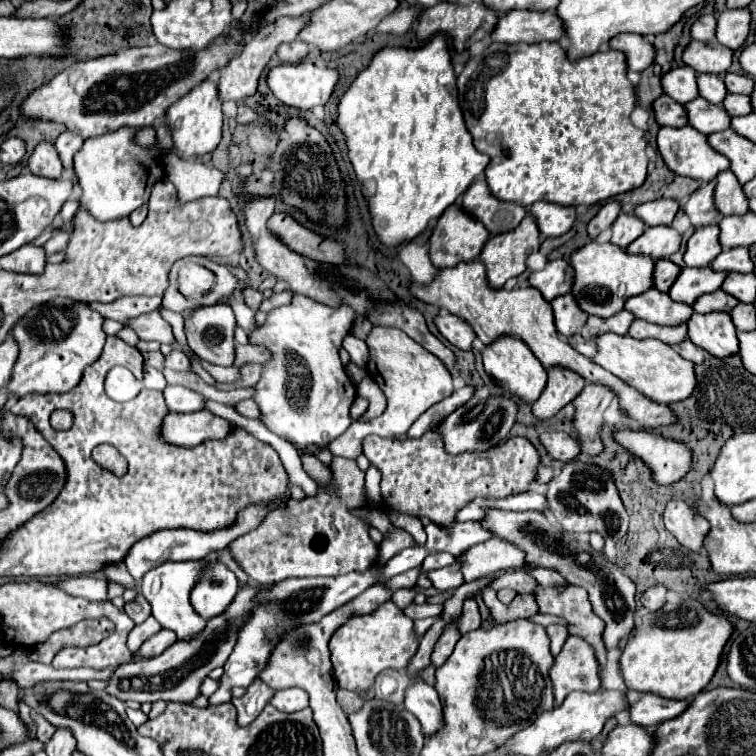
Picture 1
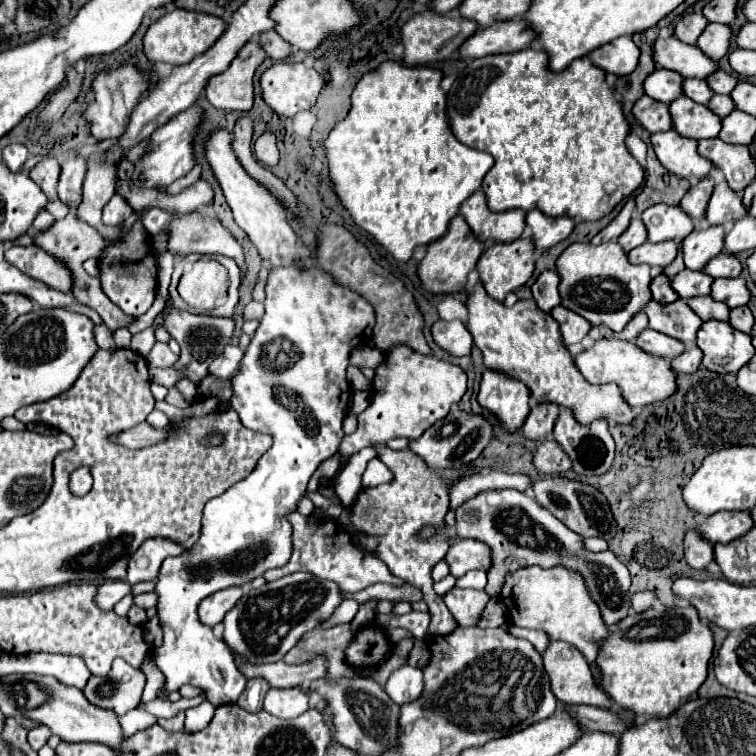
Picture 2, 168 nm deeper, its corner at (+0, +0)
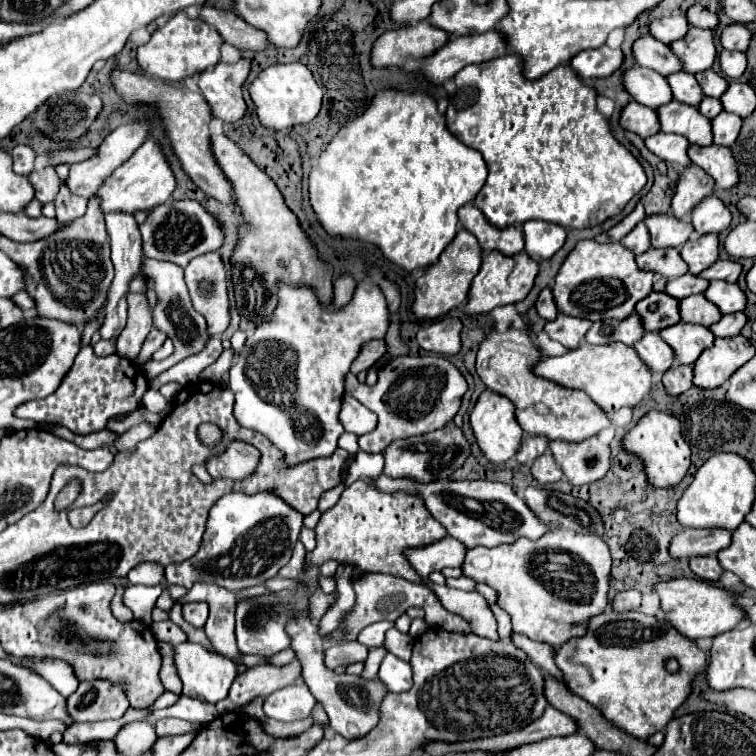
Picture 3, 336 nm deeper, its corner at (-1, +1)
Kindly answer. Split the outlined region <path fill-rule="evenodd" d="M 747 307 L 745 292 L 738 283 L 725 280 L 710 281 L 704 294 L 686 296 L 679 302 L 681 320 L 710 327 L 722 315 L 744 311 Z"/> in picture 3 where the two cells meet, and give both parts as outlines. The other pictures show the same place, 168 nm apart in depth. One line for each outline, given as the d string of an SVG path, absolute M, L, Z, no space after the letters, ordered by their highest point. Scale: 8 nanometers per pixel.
M725 280L710 281L704 296L722 312L722 315L744 311L747 307L745 292L738 283L728 283Z
M704 294L686 296L679 302L681 320L710 327L721 320L722 312Z

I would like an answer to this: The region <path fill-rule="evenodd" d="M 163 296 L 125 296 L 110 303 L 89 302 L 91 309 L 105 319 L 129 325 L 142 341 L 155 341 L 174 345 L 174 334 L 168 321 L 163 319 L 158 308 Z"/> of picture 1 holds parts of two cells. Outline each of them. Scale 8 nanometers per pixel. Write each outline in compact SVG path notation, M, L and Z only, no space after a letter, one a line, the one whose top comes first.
M125 296L110 303L89 302L89 304L91 309L98 310L105 319L113 319L126 326L138 316L157 311L162 298L163 296Z
M158 310L138 316L134 318L133 321L130 321L128 325L131 329L134 329L142 341L155 341L160 344L166 343L172 346L175 343L170 323L163 319Z

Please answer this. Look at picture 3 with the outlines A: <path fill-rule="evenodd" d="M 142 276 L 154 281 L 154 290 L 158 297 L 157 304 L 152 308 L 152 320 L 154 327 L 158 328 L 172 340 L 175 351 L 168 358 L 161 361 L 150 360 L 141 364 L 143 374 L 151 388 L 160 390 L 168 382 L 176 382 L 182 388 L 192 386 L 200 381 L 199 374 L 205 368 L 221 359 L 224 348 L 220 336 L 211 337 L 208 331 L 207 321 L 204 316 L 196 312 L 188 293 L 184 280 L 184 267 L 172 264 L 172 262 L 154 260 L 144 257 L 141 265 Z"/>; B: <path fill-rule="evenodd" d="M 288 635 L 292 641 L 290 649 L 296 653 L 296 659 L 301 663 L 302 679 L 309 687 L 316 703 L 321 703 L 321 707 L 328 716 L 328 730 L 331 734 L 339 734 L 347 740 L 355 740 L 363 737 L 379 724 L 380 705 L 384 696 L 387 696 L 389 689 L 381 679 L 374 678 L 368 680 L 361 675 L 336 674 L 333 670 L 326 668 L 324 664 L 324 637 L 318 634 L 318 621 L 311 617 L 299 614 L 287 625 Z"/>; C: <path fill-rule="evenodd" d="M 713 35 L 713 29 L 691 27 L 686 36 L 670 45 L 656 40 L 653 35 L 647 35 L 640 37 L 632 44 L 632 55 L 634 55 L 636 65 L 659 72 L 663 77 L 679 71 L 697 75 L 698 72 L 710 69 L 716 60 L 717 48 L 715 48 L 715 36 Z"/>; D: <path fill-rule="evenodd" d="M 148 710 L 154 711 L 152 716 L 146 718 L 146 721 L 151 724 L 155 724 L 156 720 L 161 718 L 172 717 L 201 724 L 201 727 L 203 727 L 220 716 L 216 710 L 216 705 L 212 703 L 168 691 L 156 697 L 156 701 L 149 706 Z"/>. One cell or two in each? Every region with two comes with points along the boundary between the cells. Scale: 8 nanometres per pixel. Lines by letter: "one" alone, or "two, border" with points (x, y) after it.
A: two, border (212, 337), (206, 342), (202, 350), (181, 359), (149, 381)
B: one
C: two, border (670, 44), (671, 52), (679, 60), (682, 70)
D: two, border (180, 695), (178, 700), (171, 705), (154, 711)

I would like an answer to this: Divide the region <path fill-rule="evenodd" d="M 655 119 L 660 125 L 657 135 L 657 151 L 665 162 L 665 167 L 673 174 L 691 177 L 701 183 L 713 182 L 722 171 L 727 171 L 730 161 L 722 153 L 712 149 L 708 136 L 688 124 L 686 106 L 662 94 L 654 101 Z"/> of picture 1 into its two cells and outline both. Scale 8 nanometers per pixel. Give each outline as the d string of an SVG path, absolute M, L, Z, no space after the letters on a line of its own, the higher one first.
M662 94L654 101L655 119L660 126L685 127L688 124L686 106Z
M692 125L685 127L660 126L657 135L657 151L665 162L665 167L673 174L691 177L701 183L713 182L716 176L722 171L727 171L730 161L722 153L712 149L708 143L708 136L696 129Z

